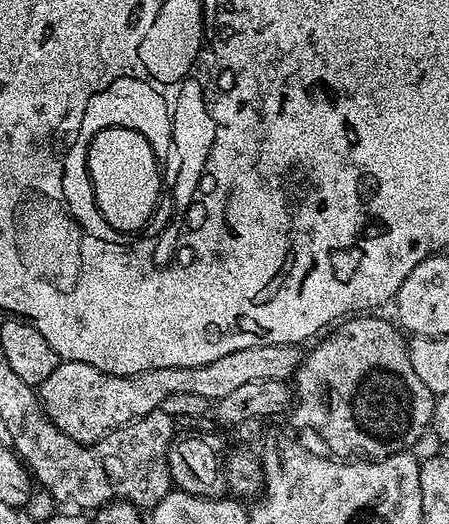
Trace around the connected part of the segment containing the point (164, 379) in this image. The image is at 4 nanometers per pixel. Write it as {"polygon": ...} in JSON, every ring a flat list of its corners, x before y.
{"polygon":[[297,344,252,346,248,350,236,350,236,354,224,354,224,358,208,362,208,366,148,370,135,376,113,376,84,362,62,360,40,385,40,403,46,419,77,444,89,446,103,440,112,430,125,428,141,416,159,411,168,394,200,394,200,398,216,402,248,382,289,381,298,371,303,355,303,349]]}

